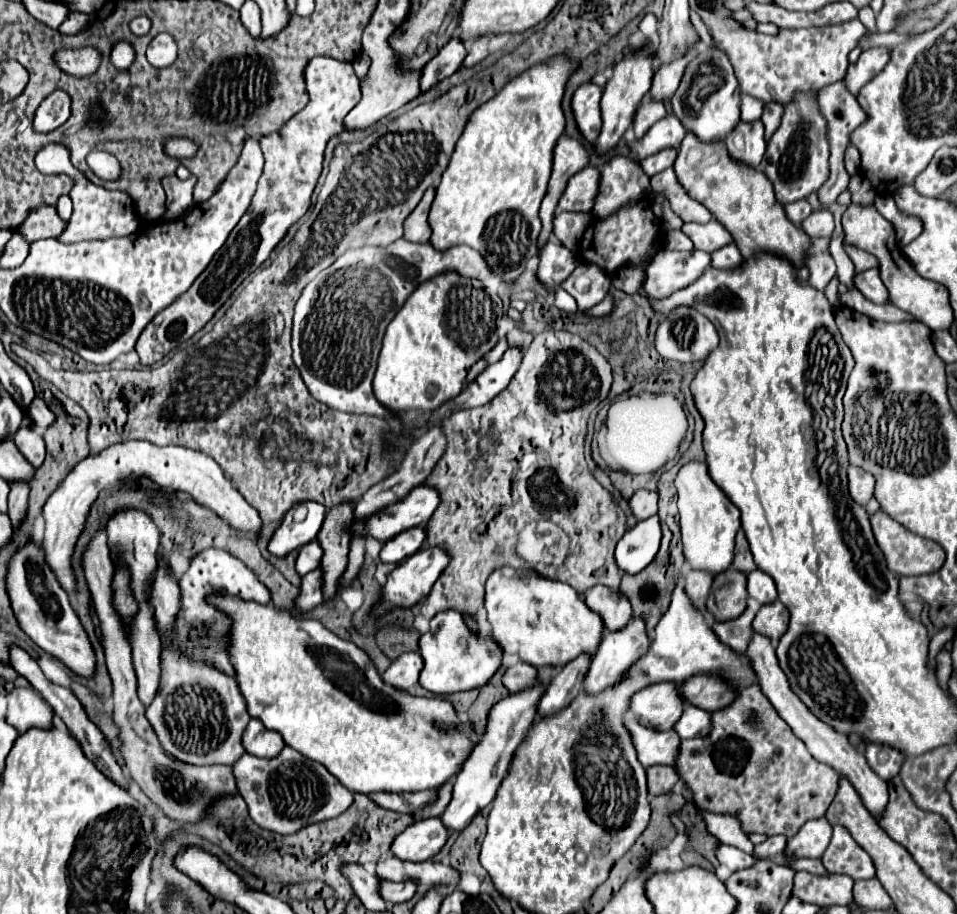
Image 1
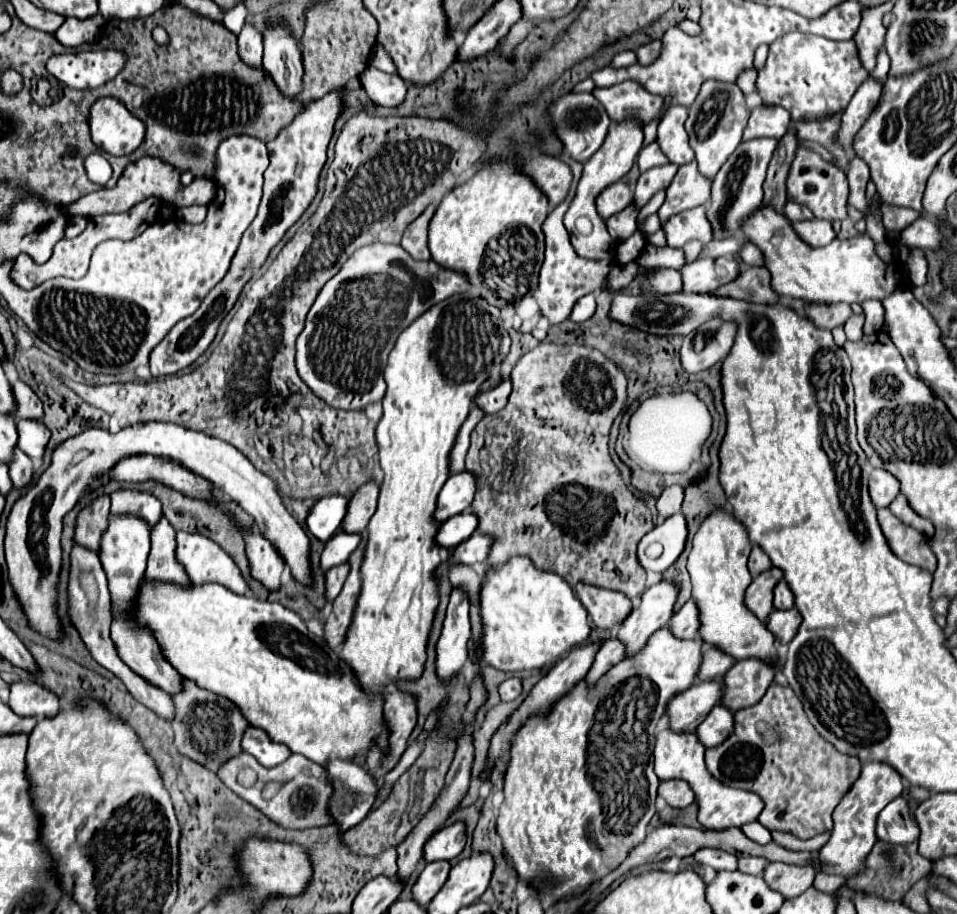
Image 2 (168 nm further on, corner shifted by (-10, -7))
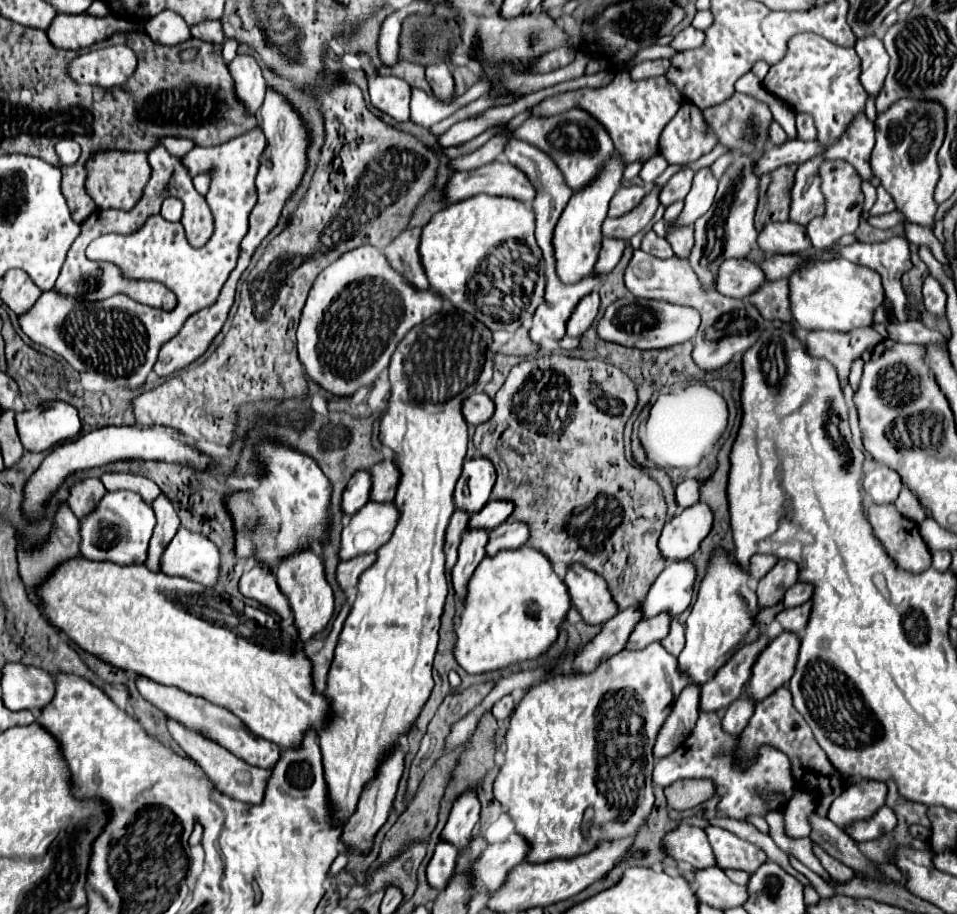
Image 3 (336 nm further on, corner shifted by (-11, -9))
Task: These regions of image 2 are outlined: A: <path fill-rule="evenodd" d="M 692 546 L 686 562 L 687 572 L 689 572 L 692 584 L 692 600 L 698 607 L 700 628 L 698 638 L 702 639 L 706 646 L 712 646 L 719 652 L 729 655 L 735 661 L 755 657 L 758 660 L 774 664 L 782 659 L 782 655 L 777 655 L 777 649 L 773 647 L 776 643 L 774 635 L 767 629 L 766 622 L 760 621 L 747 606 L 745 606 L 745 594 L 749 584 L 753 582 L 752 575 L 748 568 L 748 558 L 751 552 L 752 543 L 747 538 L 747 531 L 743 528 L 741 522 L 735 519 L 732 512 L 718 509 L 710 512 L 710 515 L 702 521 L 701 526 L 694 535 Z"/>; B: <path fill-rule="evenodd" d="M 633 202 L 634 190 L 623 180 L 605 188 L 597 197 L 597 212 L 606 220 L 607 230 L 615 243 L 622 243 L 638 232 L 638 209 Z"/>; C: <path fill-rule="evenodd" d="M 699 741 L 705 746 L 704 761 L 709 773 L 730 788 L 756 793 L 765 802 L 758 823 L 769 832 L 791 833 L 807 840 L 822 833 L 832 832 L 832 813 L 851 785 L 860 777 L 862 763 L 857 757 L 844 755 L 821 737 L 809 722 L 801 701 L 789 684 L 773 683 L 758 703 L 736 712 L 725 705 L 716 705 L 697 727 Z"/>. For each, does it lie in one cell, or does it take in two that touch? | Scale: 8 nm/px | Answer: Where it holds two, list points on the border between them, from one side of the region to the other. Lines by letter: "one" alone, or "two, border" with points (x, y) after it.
A: one
B: two, border (632, 204), (628, 204), (621, 211), (605, 219)
C: two, border (734, 712), (732, 732), (718, 744), (706, 748)

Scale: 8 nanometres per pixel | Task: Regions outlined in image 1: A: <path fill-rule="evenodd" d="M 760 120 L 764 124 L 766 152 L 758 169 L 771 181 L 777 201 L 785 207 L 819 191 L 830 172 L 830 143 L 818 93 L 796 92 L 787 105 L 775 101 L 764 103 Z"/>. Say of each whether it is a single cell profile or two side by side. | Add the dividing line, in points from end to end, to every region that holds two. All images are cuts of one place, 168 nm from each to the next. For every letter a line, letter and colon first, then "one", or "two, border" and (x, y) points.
A: two, border (784, 105), (780, 121), (767, 141)

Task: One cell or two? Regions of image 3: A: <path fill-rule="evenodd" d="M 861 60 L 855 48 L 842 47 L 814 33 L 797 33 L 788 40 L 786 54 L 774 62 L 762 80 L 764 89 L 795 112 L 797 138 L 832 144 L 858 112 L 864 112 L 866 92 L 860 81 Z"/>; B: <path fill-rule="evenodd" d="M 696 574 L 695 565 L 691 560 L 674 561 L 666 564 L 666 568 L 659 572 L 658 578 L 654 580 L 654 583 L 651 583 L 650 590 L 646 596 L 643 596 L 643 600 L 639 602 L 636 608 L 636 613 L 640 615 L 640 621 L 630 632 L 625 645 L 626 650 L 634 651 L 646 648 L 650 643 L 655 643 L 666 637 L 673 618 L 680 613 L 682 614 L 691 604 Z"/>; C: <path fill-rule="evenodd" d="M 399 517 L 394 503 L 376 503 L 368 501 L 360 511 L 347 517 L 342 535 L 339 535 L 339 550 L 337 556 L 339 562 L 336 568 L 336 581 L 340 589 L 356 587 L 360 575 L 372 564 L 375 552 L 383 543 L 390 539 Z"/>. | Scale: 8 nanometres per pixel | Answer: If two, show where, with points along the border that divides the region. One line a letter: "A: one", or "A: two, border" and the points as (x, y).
A: two, border (796, 113), (807, 113), (810, 116), (816, 129), (816, 138)
B: two, border (672, 618), (666, 613), (660, 613), (647, 621), (640, 621)
C: two, border (374, 553), (359, 554), (339, 562)

